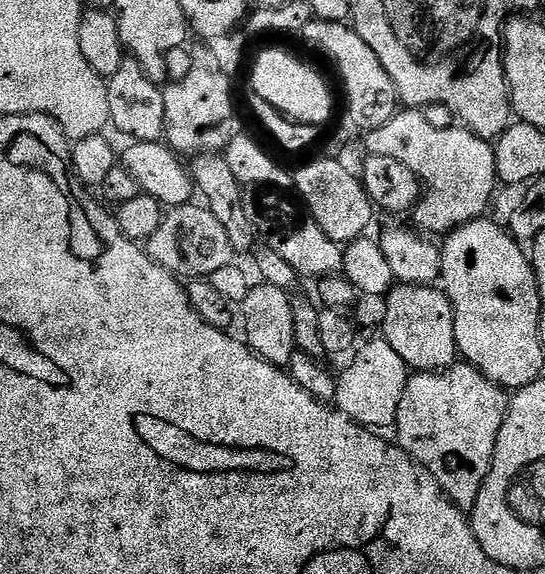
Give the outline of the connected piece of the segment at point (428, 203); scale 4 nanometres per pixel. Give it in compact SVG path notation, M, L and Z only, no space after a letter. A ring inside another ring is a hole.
M418 109L399 110L380 129L377 150L412 169L424 188L417 214L438 215L443 232L449 233L487 214L486 206L498 179L498 163L494 160L494 147L473 131L461 126L433 127L422 115L425 114Z

